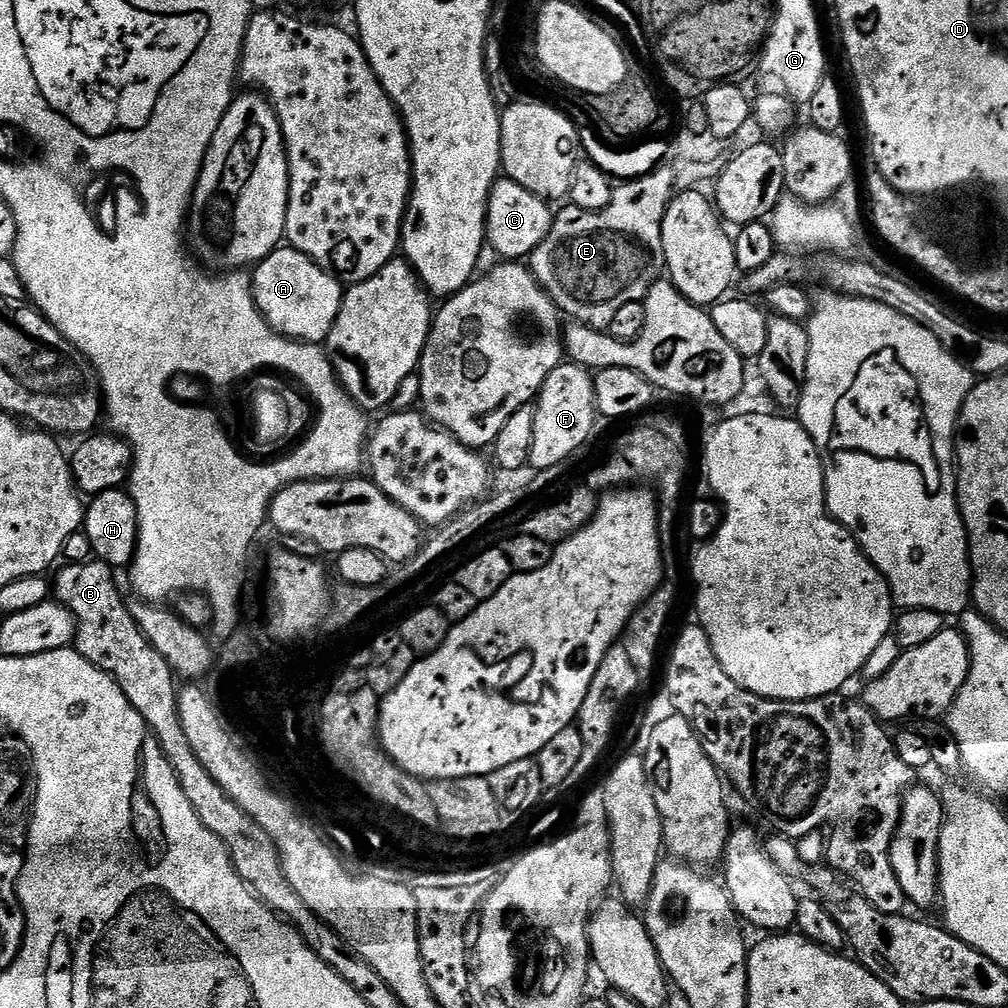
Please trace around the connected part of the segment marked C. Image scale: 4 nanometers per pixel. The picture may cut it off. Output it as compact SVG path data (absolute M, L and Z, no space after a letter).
M507 178L497 179L492 187L492 198L488 201L488 235L486 244L508 262L520 262L531 257L532 251L550 234L554 212L549 201L535 196L526 186Z

